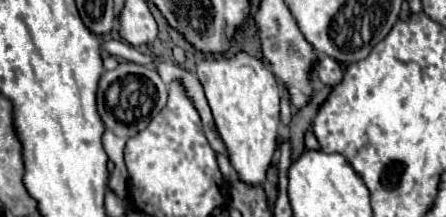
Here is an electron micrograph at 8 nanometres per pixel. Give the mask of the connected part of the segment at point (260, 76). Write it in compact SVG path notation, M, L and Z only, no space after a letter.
M246 52L228 60L202 60L196 66L196 74L204 86L216 130L226 146L232 168L244 184L260 186L266 180L266 170L270 168L280 126L280 90L274 74Z

